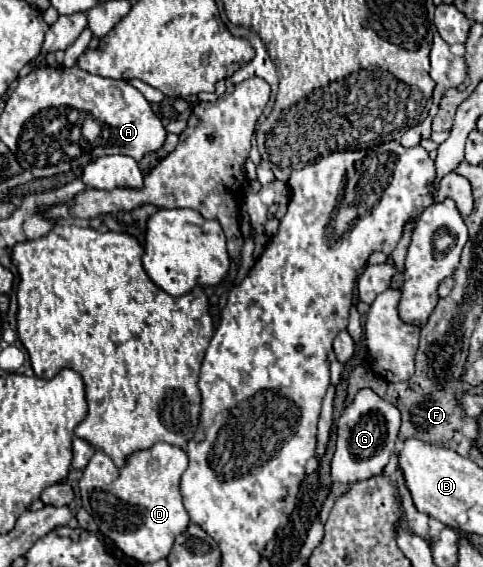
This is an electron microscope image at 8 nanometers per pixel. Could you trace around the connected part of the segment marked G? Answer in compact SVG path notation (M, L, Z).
M369 388L361 390L337 420L337 450L331 460L331 480L353 484L381 474L395 450L399 426L401 416L393 404L379 398Z

